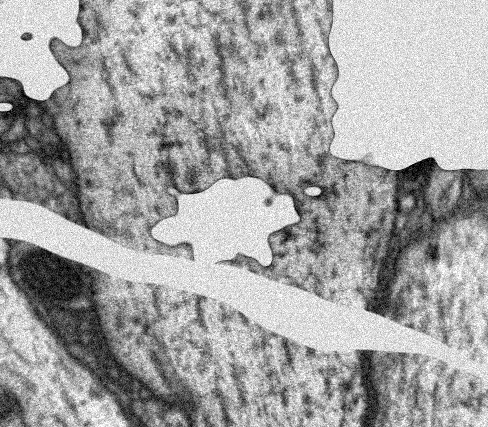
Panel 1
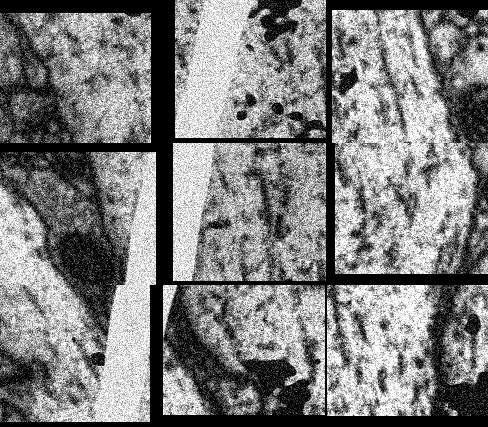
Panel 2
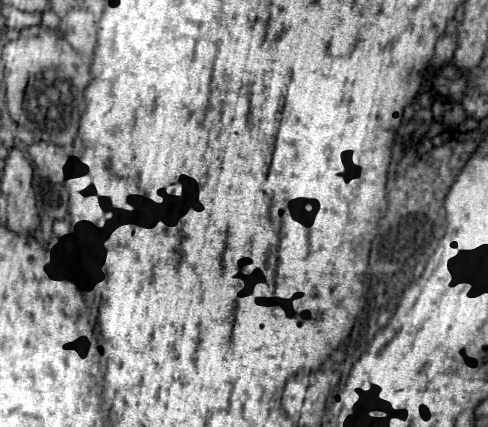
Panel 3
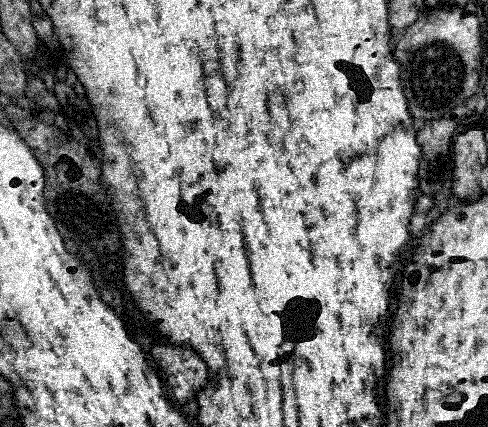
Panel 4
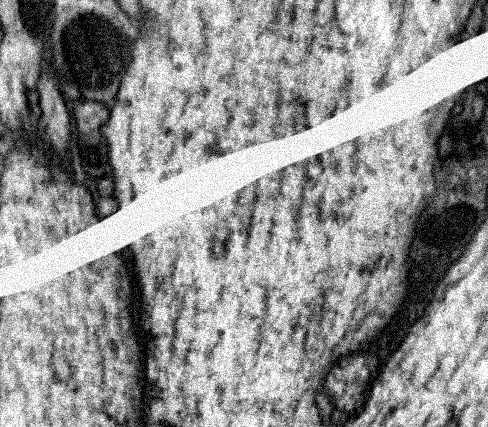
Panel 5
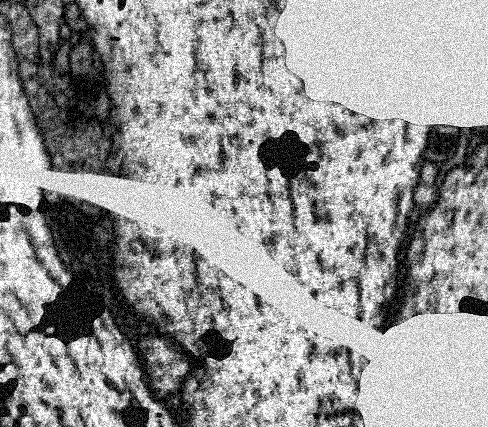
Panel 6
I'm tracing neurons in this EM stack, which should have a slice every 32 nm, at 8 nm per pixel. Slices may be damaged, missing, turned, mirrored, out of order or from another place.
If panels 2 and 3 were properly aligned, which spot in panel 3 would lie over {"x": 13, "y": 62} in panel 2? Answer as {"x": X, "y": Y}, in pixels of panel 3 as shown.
{"x": 470, "y": 33}

